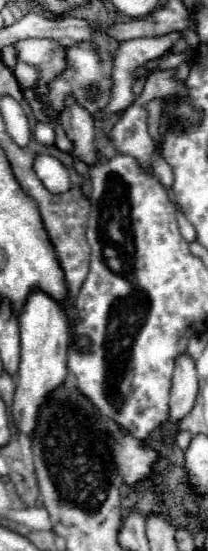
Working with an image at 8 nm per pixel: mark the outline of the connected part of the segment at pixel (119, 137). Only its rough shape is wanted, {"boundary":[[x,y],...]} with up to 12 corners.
{"boundary":[[130,105],[110,131],[120,155],[150,169],[148,111]]}

